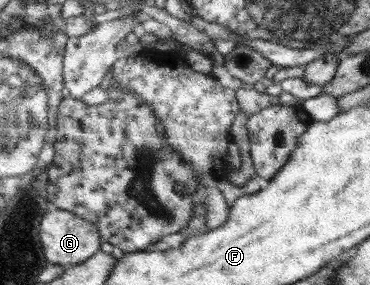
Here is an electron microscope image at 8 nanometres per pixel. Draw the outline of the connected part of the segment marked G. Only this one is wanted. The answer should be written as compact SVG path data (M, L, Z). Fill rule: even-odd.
M58 209L43 215L39 226L39 235L48 264L57 264L64 267L90 260L92 256L99 252L99 245L101 245L97 226L91 221L86 221L85 218L65 211L65 209Z

